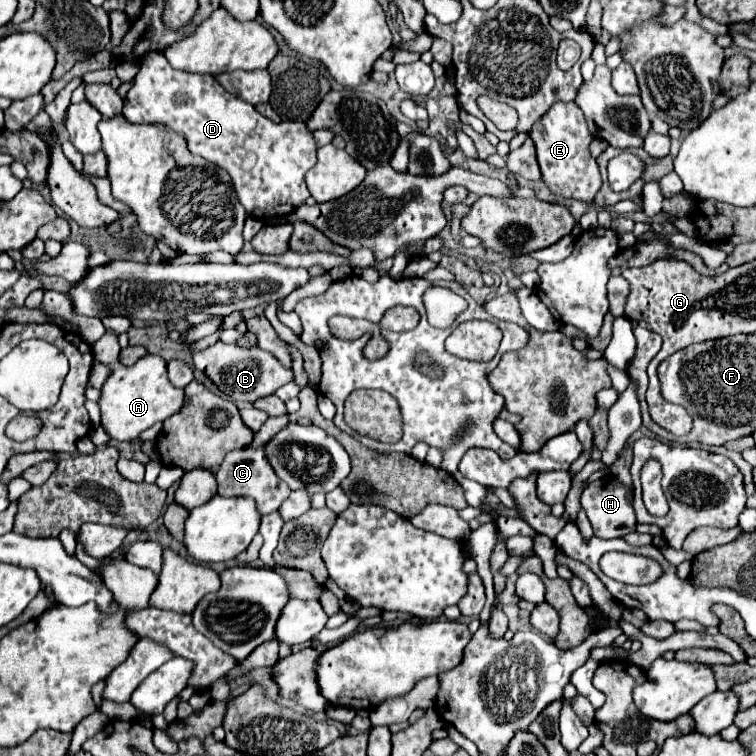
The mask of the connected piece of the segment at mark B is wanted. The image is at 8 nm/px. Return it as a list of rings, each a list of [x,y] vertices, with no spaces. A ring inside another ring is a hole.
[[[217,340],[205,350],[193,352],[193,364],[197,370],[205,372],[223,394],[227,394],[235,402],[255,402],[259,398],[271,396],[275,394],[277,388],[293,380],[293,370],[285,368],[271,352],[261,350],[259,346],[241,348],[241,346],[225,344]]]

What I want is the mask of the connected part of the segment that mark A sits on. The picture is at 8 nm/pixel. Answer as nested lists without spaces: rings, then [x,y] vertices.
[[[105,332],[95,344],[93,344],[95,358],[111,368],[111,376],[107,378],[103,386],[103,394],[99,400],[101,418],[107,434],[115,440],[135,440],[143,430],[151,428],[155,422],[163,422],[177,414],[183,408],[183,388],[175,388],[167,378],[167,366],[165,360],[157,354],[147,354],[141,358],[135,366],[123,366],[119,364],[119,344],[117,334]]]

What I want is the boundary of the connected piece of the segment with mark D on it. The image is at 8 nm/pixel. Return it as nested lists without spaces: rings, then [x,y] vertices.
[[[147,52],[141,58],[141,70],[135,76],[135,84],[127,92],[123,116],[127,116],[127,120],[135,124],[161,122],[173,128],[175,132],[183,134],[193,154],[199,154],[205,160],[229,172],[235,192],[239,196],[239,202],[245,206],[245,210],[251,216],[257,216],[261,220],[287,216],[309,198],[309,190],[305,186],[305,174],[317,162],[317,142],[313,138],[313,132],[307,128],[307,124],[305,122],[279,122],[279,124],[271,122],[269,118],[259,114],[255,106],[223,90],[223,86],[219,86],[219,82],[215,82],[213,76],[209,74],[191,74],[191,72],[175,70],[169,66],[163,54]]]

